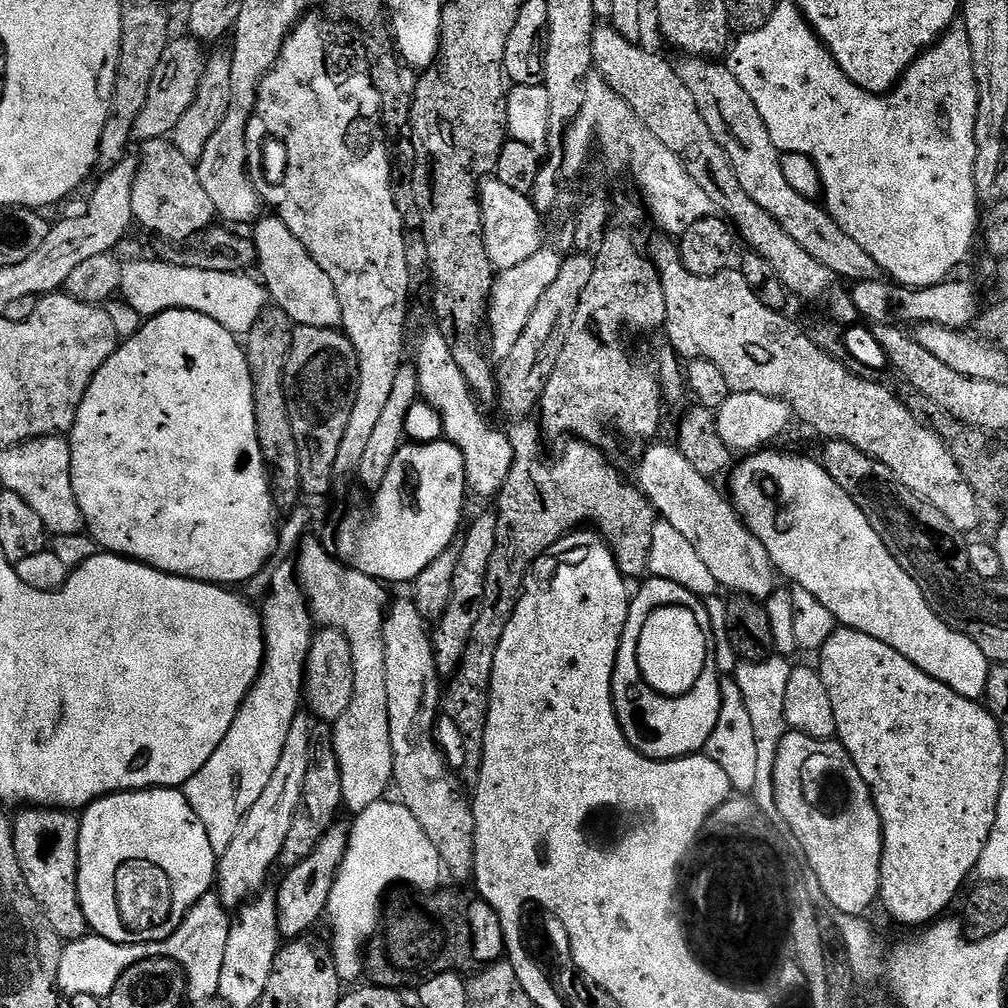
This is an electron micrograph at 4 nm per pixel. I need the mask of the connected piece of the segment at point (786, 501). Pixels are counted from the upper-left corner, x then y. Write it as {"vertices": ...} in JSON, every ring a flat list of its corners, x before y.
{"vertices":[[757,450,747,458,741,459,744,461,741,464,739,461,731,469,730,499,741,520,744,521,744,525,758,538,758,542,762,542,762,546,766,546,766,554,770,554,772,566,777,573,781,577,789,576,795,587,810,590,810,594,814,594,814,598,818,598,818,602,822,602,822,606,826,606,826,610,830,610,830,614,834,614,837,625,853,628,862,634,870,634,870,638,878,638,878,642,886,642,886,646,898,650,898,654,902,654,910,662,914,662,914,666,918,666,918,670,930,674,930,678,950,686,950,690,962,694,968,700,979,701,984,695,990,661,982,654,982,650,978,650,978,646,974,646,974,642,970,642,970,638,966,638,961,632,956,632,950,626,946,626,946,622,942,622,942,618,926,602,918,582,914,582,914,578,910,578,910,574,906,574,906,570,902,570,902,566,898,566,898,562,890,554,890,550,882,542,882,538,878,538,874,526,870,526,866,514,862,514,862,510,854,502,854,498,850,498,850,494,846,494,846,490,842,490,842,486,838,486,838,482,834,482,834,478,830,478,830,474,819,459,811,460,808,456,791,456,788,452,768,451,772,450]]}

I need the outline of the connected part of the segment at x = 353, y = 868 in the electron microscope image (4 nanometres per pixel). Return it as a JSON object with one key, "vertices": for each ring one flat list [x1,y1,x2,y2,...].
{"vertices":[[385,798,374,806,366,806,366,810,353,819,356,821,351,821,346,854,330,890,326,913,326,924,328,920,333,932,330,951,344,982,360,980,365,975,362,953,376,933,378,909,391,884,401,880,404,883,401,885,416,890,436,890,441,887,442,865,438,850,430,838,426,838,422,826,418,826,418,818,410,814,408,807,402,802,391,804,390,800]]}

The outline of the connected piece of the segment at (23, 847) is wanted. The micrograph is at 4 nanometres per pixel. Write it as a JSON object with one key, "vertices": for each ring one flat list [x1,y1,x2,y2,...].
{"vertices":[[25,807,12,820,14,854,18,854,18,866,22,866,22,878,34,894,34,902,46,914,50,926,65,942,81,940,89,935,86,914,78,902,78,834,80,816,63,808]]}

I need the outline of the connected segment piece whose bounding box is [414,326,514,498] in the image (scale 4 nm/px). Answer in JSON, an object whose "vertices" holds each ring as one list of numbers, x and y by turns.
{"vertices":[[435,326,429,327,429,332,422,333,416,344,414,371,423,403,440,415,444,436,454,446,458,446,462,454,471,495,495,497,510,474,514,450,507,433,502,430,495,432,476,409,478,401,472,395,462,370,458,370,458,362,454,362,454,354,450,346,446,346,446,338,442,338]]}

